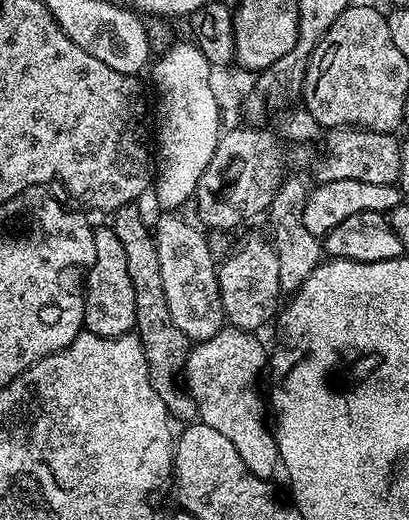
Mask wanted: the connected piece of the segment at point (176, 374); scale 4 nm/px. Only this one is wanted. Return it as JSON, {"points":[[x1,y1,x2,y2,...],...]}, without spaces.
{"points":[[135,204,124,205,115,210,110,228,122,239,122,248,126,251,126,271,130,275,130,283,134,283,134,299,136,300,135,334,139,337,148,373,152,376,152,385,162,395,169,414,177,422,188,423,197,416,198,410,191,393,182,388,181,377,184,365,188,362,190,342,188,336,176,326,170,315,170,307,166,303,166,290,162,287,162,275,158,267,158,247,153,230,140,218]]}

